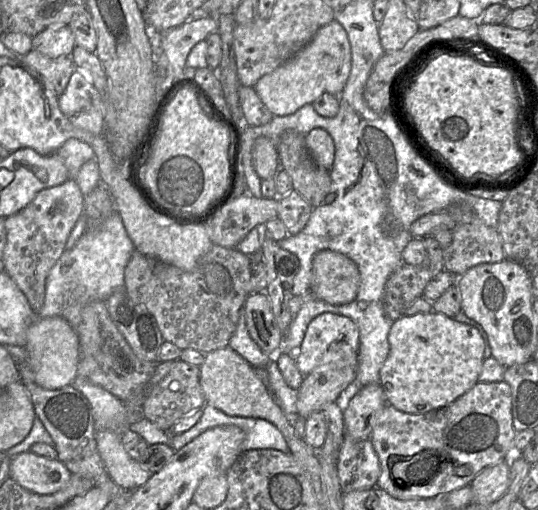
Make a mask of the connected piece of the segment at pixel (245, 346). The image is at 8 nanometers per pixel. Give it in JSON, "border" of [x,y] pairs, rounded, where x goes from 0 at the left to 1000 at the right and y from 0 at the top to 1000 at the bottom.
{"border":[[[454,596],[444,608],[441,641],[426,665],[424,678],[444,692],[474,725],[493,727],[500,708],[509,704],[507,696],[489,690],[465,661],[455,629]]]}

